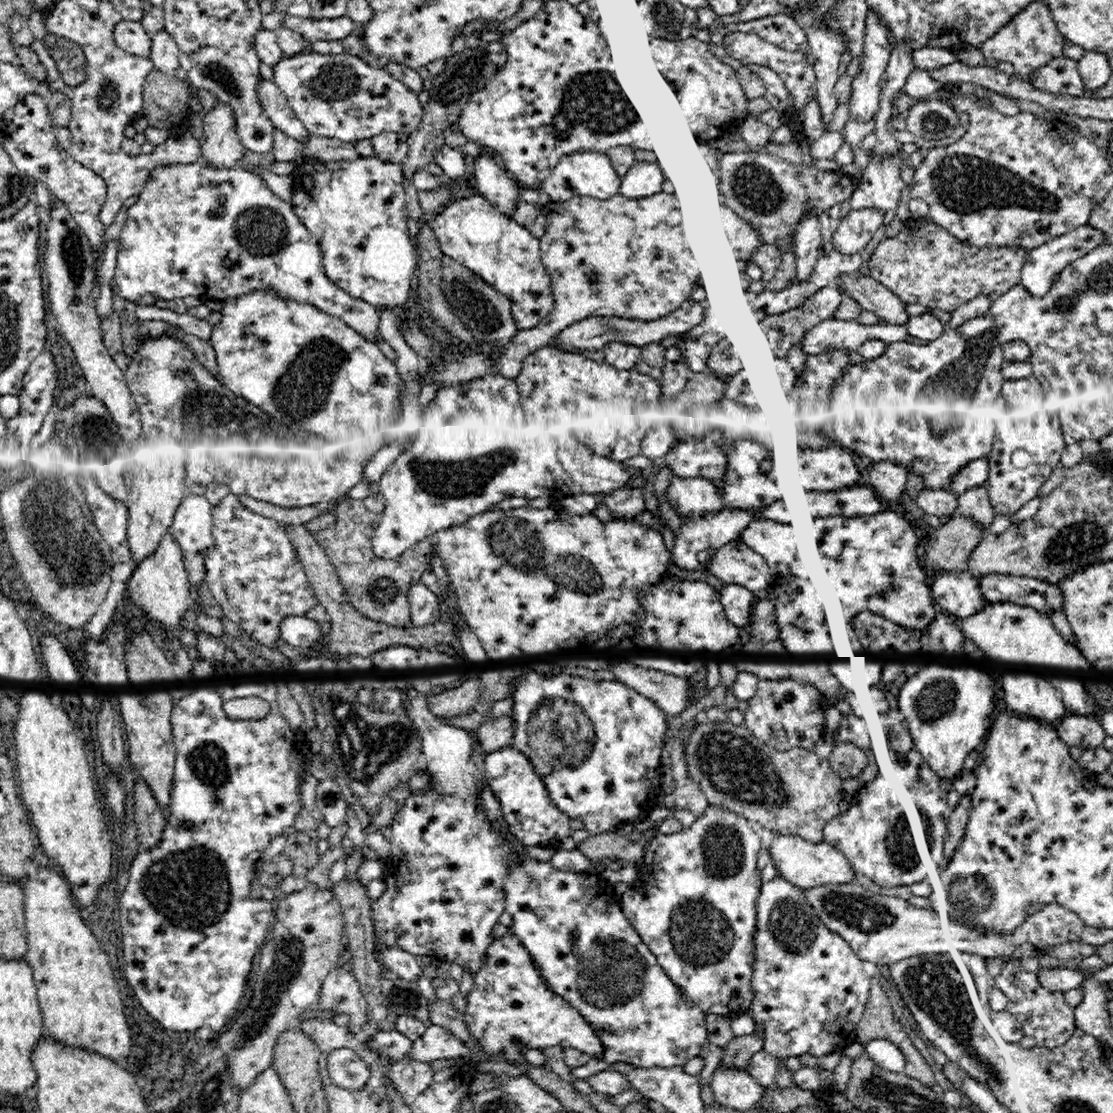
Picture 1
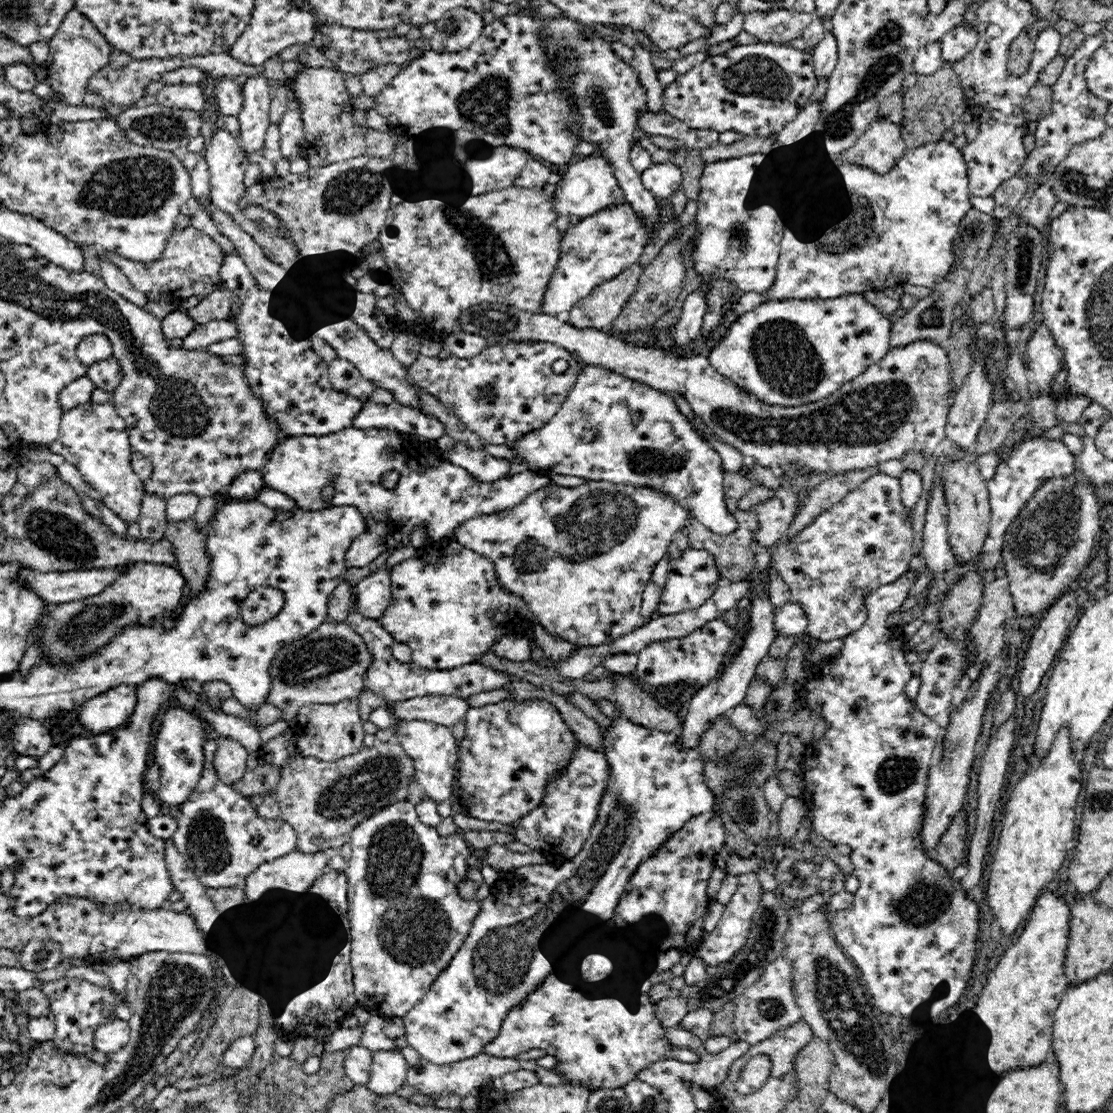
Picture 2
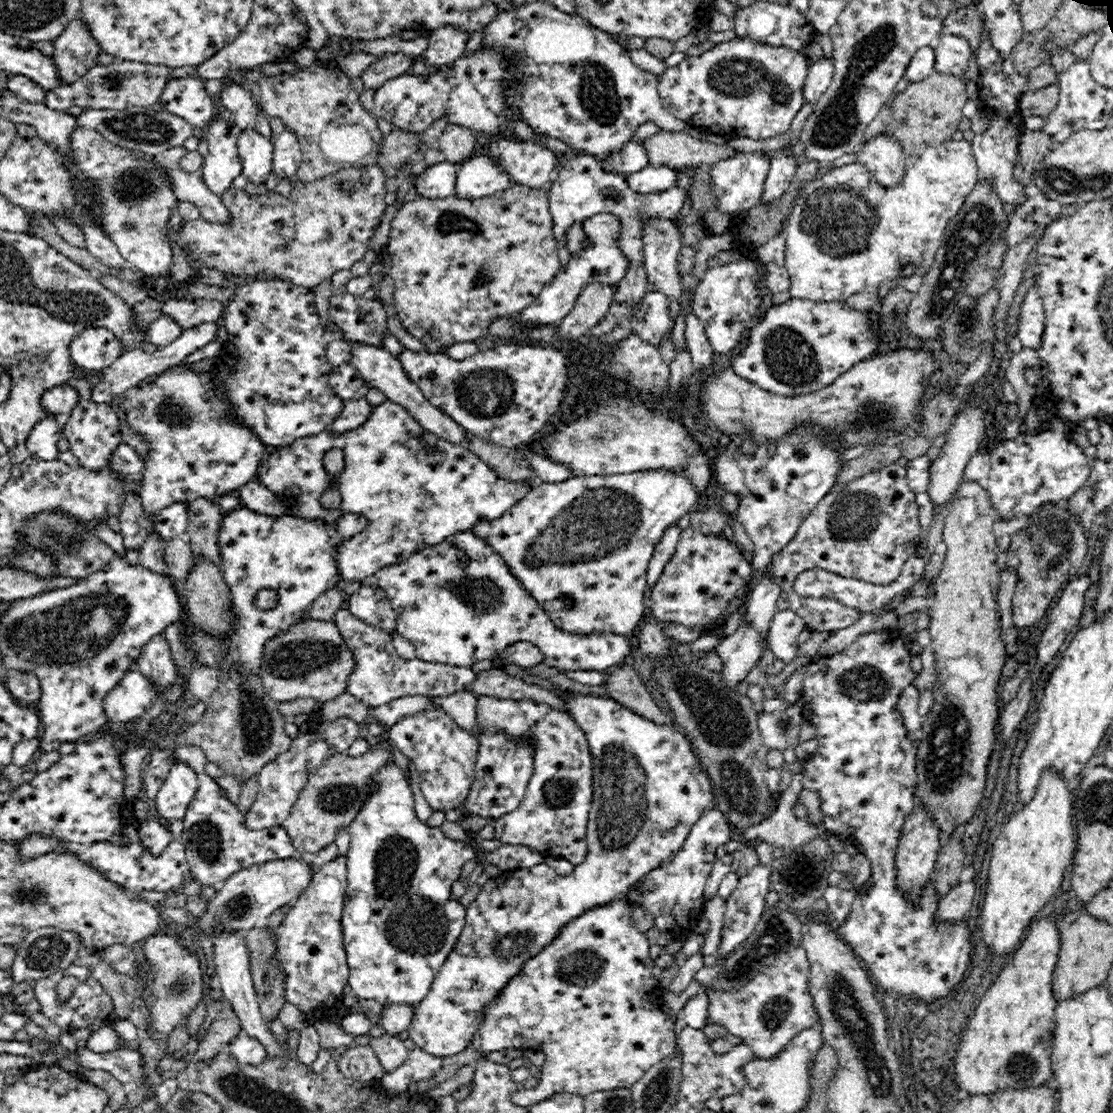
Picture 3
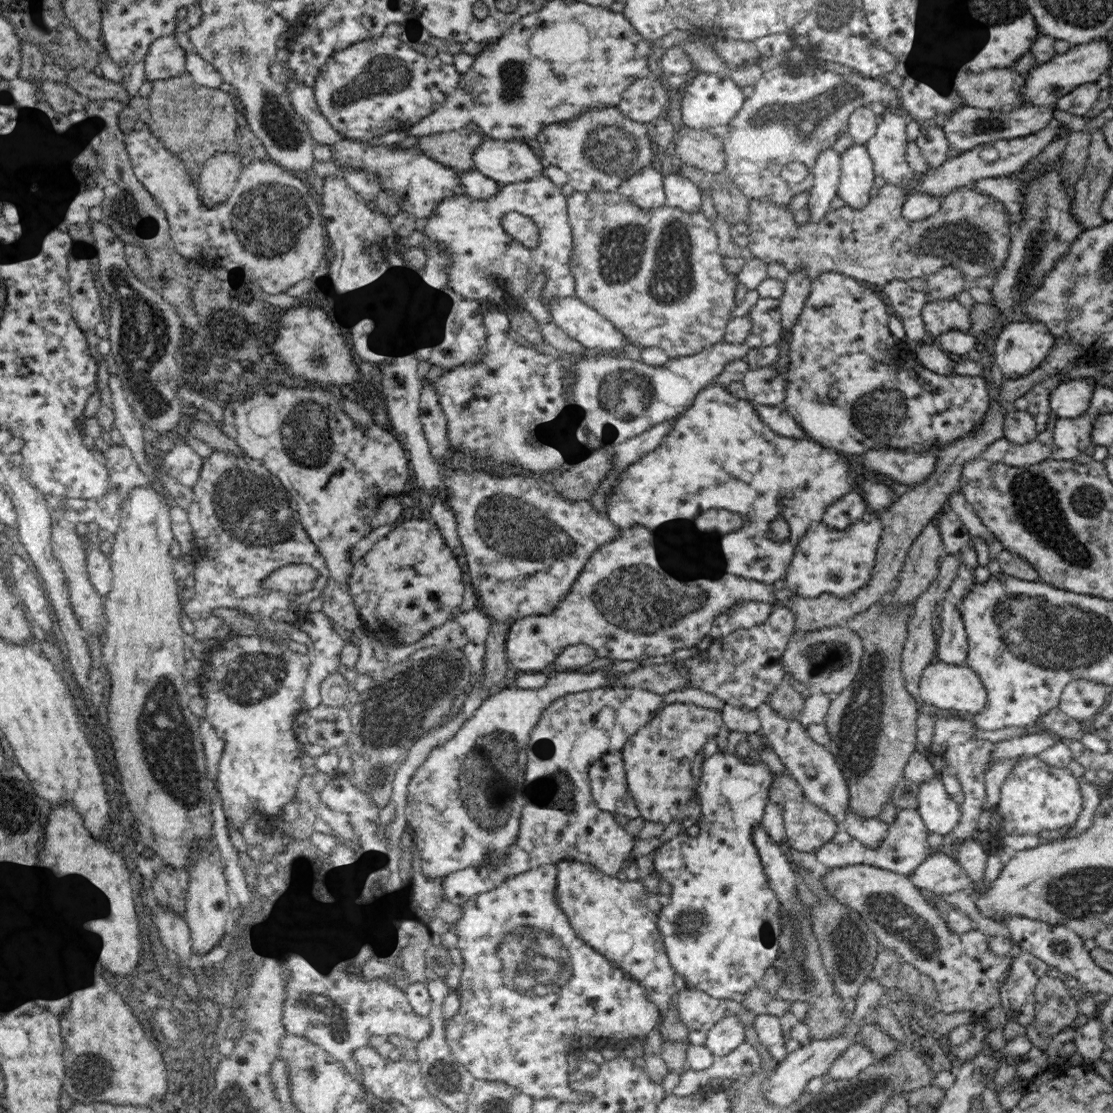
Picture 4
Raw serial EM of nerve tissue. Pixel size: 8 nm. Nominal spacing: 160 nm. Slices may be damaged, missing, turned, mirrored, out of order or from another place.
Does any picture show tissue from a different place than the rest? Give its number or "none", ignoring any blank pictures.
none

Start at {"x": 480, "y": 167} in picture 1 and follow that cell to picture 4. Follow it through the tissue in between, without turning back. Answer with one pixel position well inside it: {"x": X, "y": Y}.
{"x": 489, "y": 266}

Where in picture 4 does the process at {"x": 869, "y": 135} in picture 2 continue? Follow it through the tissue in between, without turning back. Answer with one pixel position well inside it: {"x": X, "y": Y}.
{"x": 219, "y": 175}

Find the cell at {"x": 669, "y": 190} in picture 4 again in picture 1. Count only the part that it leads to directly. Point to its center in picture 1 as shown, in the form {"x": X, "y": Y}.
{"x": 644, "y": 180}

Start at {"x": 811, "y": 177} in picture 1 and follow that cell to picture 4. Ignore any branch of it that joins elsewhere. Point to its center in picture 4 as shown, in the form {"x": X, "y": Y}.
{"x": 876, "y": 244}

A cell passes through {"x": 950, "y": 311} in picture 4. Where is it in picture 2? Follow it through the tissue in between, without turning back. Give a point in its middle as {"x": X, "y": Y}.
{"x": 216, "y": 306}

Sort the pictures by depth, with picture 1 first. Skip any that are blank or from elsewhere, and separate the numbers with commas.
1, 2, 3, 4

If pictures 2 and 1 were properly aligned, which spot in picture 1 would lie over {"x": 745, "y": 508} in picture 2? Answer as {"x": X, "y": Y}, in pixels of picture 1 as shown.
{"x": 364, "y": 527}

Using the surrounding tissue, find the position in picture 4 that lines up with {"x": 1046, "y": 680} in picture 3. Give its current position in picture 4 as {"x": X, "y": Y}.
{"x": 66, "y": 680}

